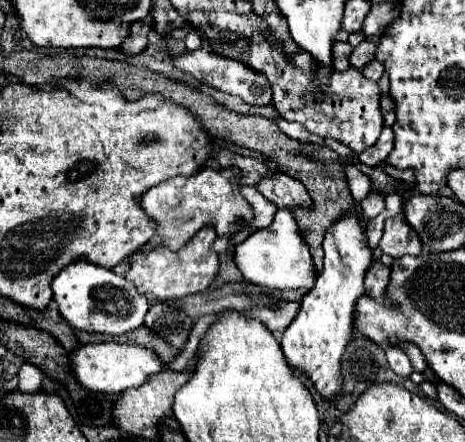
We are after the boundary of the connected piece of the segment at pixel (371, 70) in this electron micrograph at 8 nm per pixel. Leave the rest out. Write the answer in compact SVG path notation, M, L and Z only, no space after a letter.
M374 60L374 62L370 62L370 66L366 66L366 70L362 70L362 74L364 74L366 78L378 82L380 76L384 74L384 66L382 66L378 60Z

